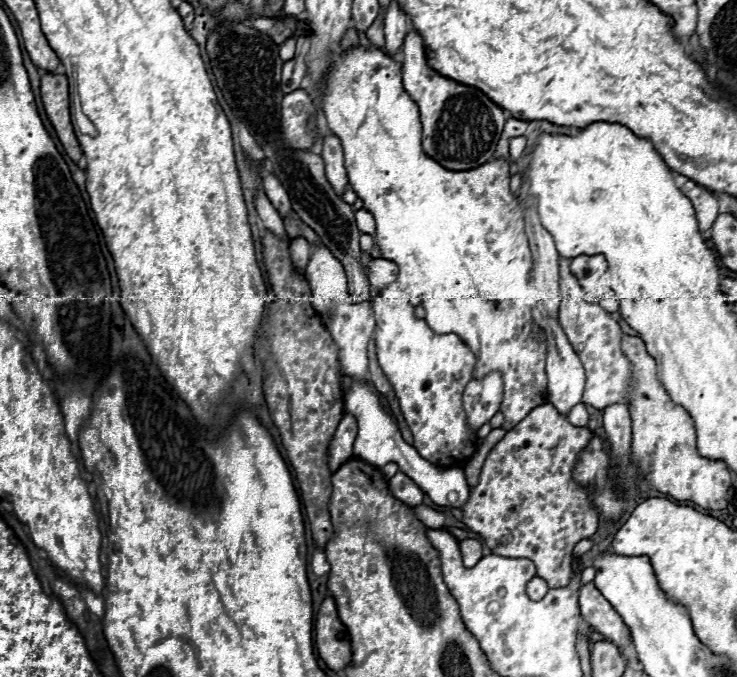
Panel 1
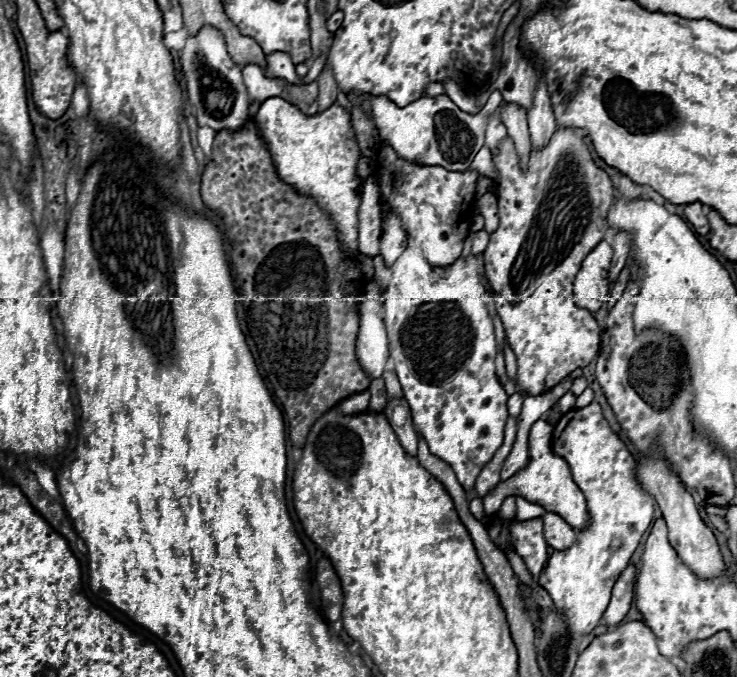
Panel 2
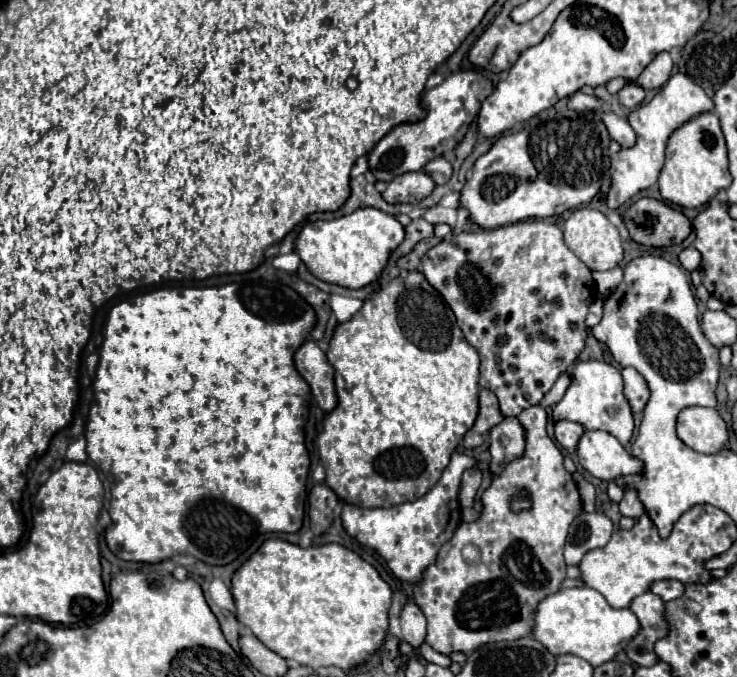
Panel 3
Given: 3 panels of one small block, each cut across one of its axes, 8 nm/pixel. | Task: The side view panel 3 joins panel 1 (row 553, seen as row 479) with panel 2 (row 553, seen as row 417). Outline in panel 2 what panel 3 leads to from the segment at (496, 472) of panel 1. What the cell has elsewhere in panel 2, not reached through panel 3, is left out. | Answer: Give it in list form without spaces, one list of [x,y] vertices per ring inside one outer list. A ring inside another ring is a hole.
[[[532,518],[526,522],[512,522],[510,536],[516,542],[518,554],[524,558],[524,564],[532,576],[532,582],[538,582],[540,572],[548,560],[548,544],[542,532],[542,520]]]

